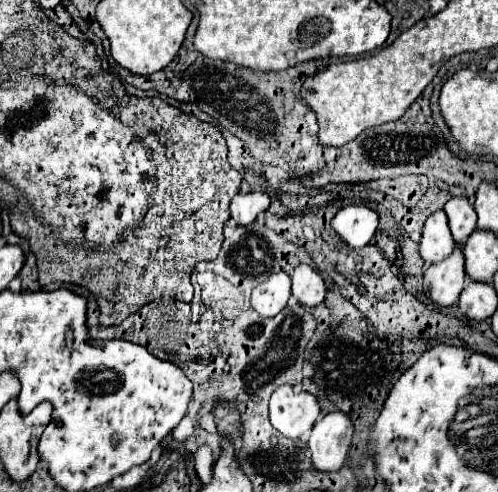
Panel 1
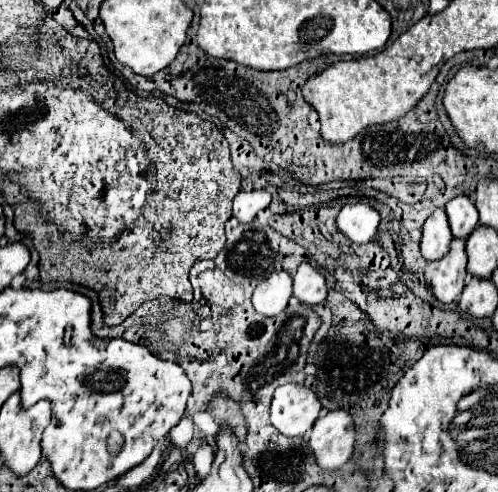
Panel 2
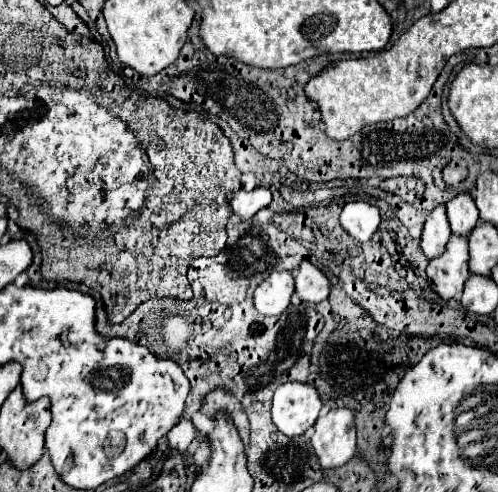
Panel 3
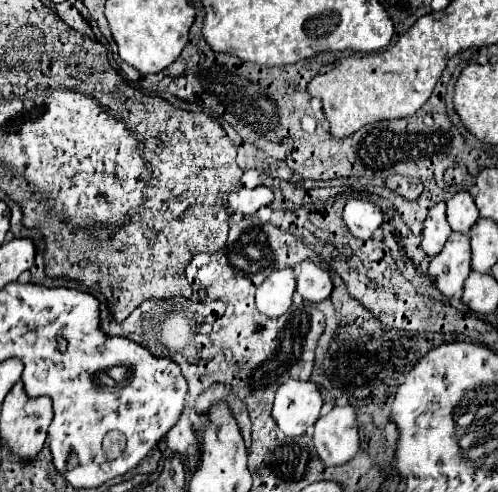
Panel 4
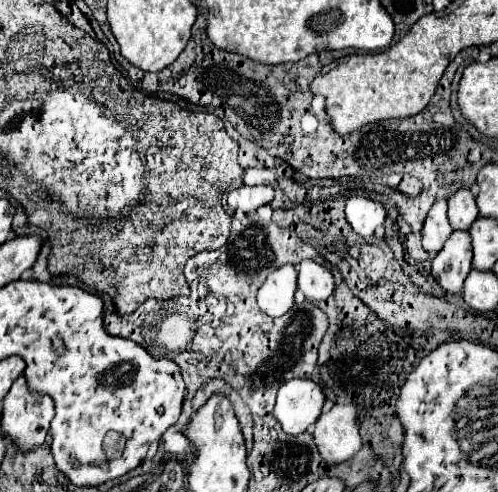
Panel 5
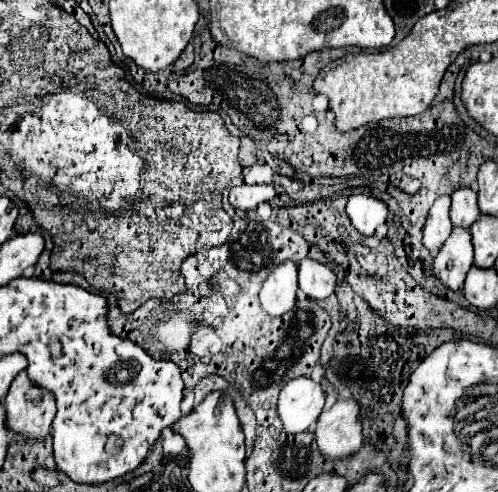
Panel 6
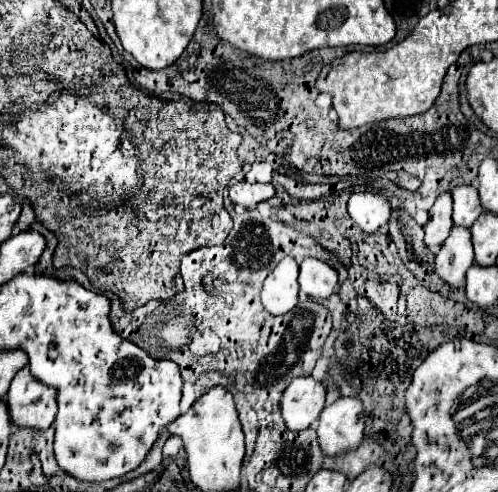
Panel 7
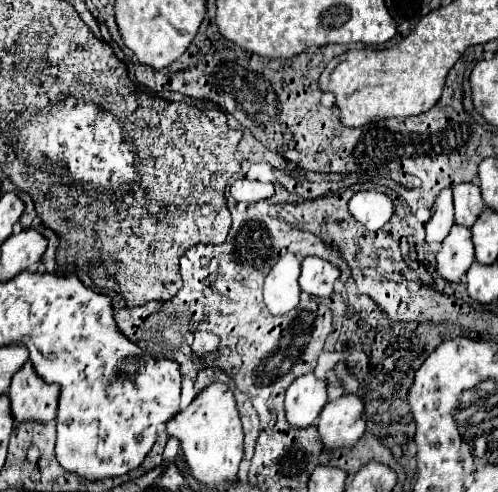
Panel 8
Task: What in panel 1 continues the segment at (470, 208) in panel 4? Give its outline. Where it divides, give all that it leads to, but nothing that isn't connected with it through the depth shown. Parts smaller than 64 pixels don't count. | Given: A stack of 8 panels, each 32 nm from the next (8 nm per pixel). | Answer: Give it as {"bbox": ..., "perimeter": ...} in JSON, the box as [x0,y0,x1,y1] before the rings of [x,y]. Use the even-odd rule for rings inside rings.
{"bbox":[444,196,476,244],"perimeter":[[[458,196],[446,202],[444,212],[448,216],[454,240],[464,244],[464,240],[468,240],[468,236],[476,230],[476,210],[468,202],[468,198]]]}

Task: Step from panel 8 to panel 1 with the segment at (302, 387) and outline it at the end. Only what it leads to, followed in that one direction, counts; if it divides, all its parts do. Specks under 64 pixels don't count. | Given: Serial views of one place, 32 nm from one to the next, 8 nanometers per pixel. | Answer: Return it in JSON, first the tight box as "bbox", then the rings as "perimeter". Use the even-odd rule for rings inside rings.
{"bbox":[270,384,320,438],"perimeter":[[[286,384],[274,390],[270,398],[270,422],[286,438],[302,438],[312,430],[320,414],[320,404],[310,392],[296,392]]]}

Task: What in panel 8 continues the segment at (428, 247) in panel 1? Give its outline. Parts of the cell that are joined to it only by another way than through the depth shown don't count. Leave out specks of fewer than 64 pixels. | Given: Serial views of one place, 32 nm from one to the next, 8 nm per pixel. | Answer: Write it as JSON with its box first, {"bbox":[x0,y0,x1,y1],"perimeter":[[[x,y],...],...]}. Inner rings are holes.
{"bbox":[426,188,454,246],"perimeter":[[[444,188],[430,208],[430,220],[426,222],[426,242],[430,246],[438,246],[448,236],[452,224],[454,224],[452,190]]]}

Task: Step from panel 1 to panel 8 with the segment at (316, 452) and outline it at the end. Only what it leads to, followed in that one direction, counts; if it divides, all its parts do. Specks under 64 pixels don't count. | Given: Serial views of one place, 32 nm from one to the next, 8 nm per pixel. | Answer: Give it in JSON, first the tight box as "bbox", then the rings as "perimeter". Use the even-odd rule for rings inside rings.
{"bbox":[318,394,366,448],"perimeter":[[[342,394],[320,412],[318,432],[326,448],[354,446],[366,430],[364,400],[358,394]]]}

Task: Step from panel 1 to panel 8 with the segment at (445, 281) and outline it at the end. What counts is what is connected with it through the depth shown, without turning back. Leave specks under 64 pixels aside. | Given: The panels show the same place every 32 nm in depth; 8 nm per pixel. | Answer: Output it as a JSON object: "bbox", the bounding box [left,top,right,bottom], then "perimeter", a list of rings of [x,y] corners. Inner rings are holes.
{"bbox":[436,224,474,282],"perimeter":[[[454,224],[436,254],[438,274],[448,282],[462,282],[466,270],[474,262],[474,244],[468,228]]]}

